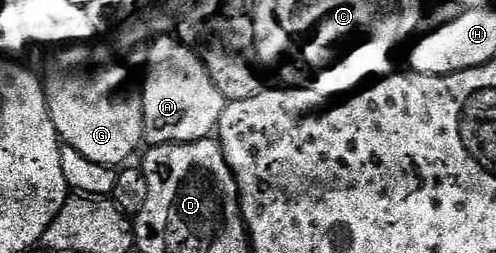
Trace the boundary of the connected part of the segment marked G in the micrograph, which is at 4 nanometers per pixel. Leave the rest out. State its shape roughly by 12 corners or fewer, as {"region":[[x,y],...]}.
{"region":[[111,51],[49,57],[46,103],[65,145],[118,168],[142,108]]}

